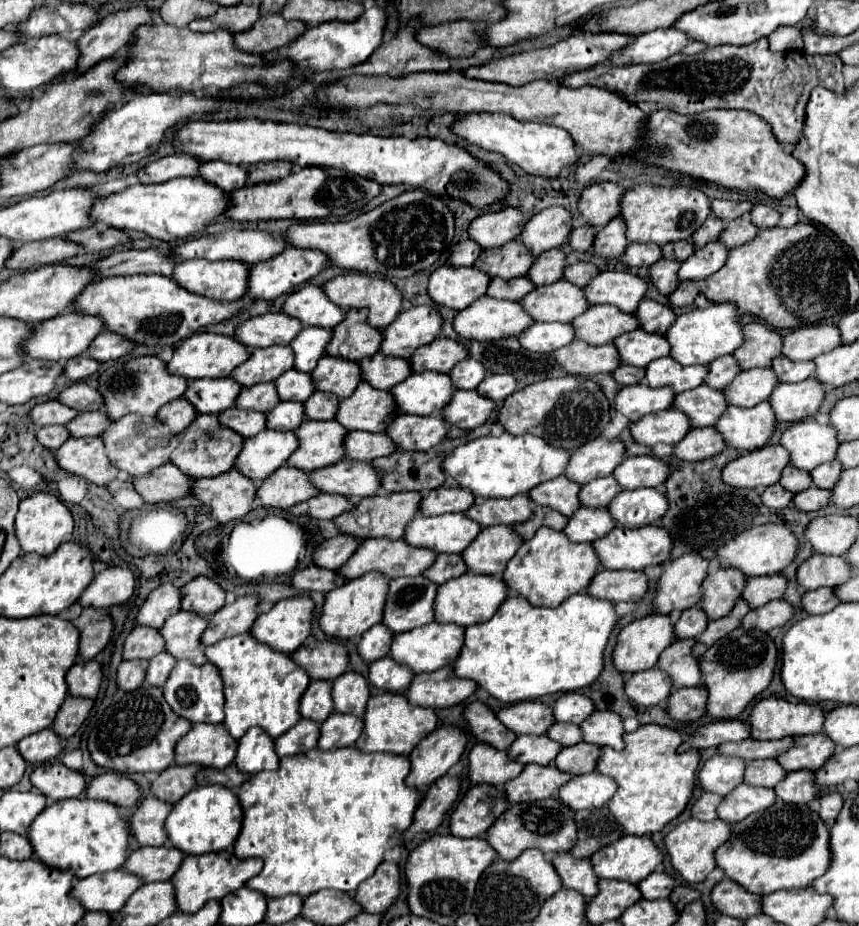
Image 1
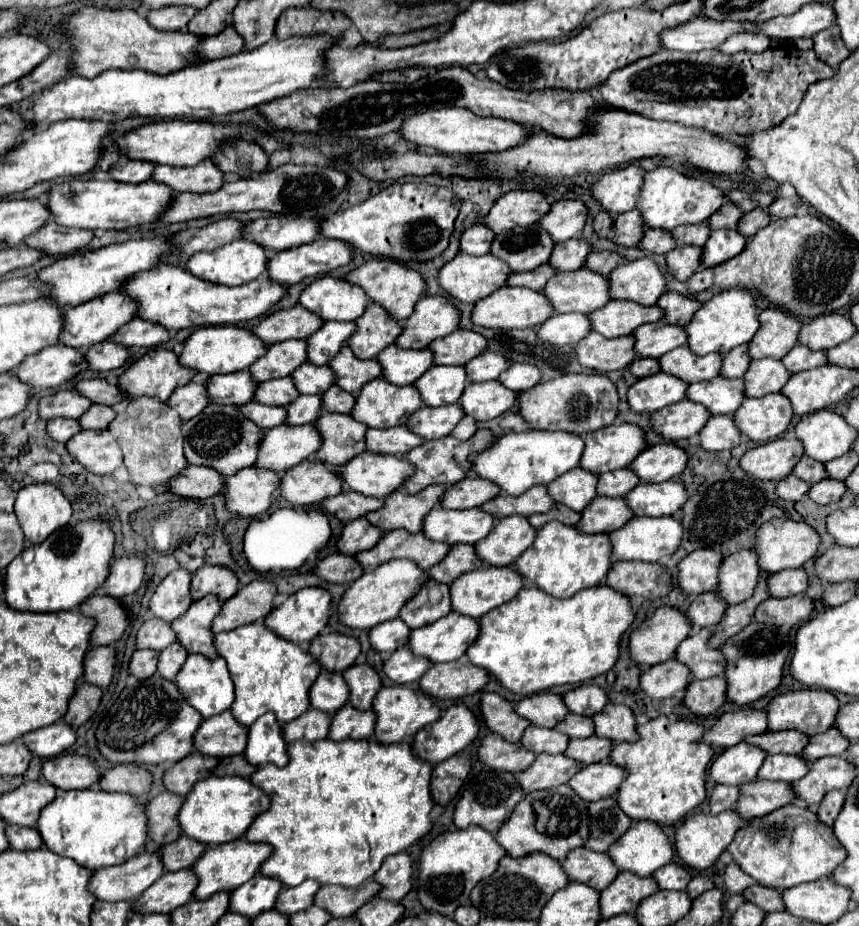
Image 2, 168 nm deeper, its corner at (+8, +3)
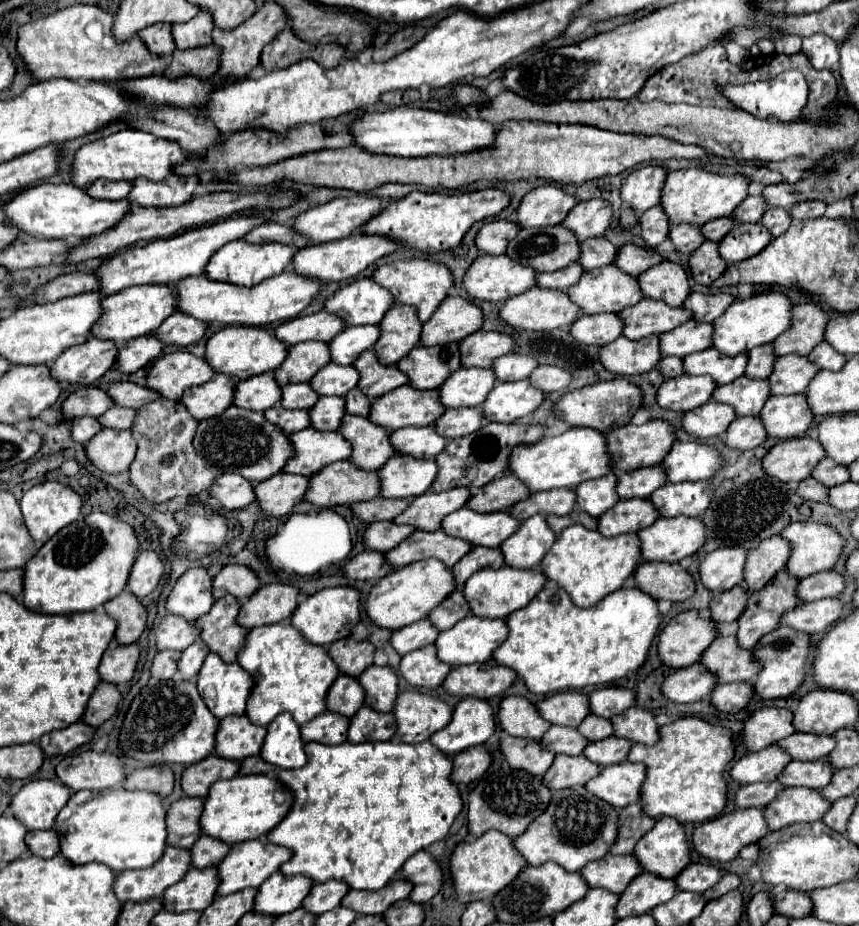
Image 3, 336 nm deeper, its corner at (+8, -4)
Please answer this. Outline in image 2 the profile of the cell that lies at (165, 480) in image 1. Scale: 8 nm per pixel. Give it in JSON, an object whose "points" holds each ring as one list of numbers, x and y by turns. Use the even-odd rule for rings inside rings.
{"points":[[187,466,183,476,175,476,171,484,167,484,169,492,183,498,209,498,219,494,223,488,223,476,205,466]]}

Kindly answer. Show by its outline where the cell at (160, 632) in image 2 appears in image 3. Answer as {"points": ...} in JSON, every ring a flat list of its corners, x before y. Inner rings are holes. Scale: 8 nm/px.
{"points":[[167,615,157,629,157,649,159,651,163,649,183,651,197,639,199,639,199,629,195,621,189,621,177,615]]}

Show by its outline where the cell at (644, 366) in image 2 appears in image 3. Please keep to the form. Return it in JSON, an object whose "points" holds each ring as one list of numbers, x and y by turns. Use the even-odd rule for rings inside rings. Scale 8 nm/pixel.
{"points":[[663,357,661,363,659,363,659,369,667,379,679,377,679,375,685,373,683,371,683,359,679,359,679,357]]}

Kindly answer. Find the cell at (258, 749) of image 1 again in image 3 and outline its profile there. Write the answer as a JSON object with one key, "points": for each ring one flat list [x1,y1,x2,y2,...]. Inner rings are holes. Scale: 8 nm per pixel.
{"points":[[281,713,267,727,267,737,265,737,261,755,267,763,277,765,281,769,297,769,307,763,301,731,293,715]]}

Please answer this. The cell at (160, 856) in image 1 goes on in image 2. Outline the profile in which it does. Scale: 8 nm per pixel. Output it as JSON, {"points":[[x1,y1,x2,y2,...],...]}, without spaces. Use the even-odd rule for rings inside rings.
{"points":[[181,836,179,840,171,842,171,844,165,844,161,846,157,852,161,856,161,862,163,862,163,868,165,872,175,872,175,870,183,870,187,866,193,864,195,858,201,856,203,852,203,844,199,844,197,840,191,840,187,836]]}

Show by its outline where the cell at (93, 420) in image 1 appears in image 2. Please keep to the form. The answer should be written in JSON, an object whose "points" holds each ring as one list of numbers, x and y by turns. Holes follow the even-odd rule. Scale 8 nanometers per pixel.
{"points":[[93,404,81,418,79,418,79,426,81,430,103,430,107,428,107,424,115,418,115,412,109,406,101,406,101,404]]}

